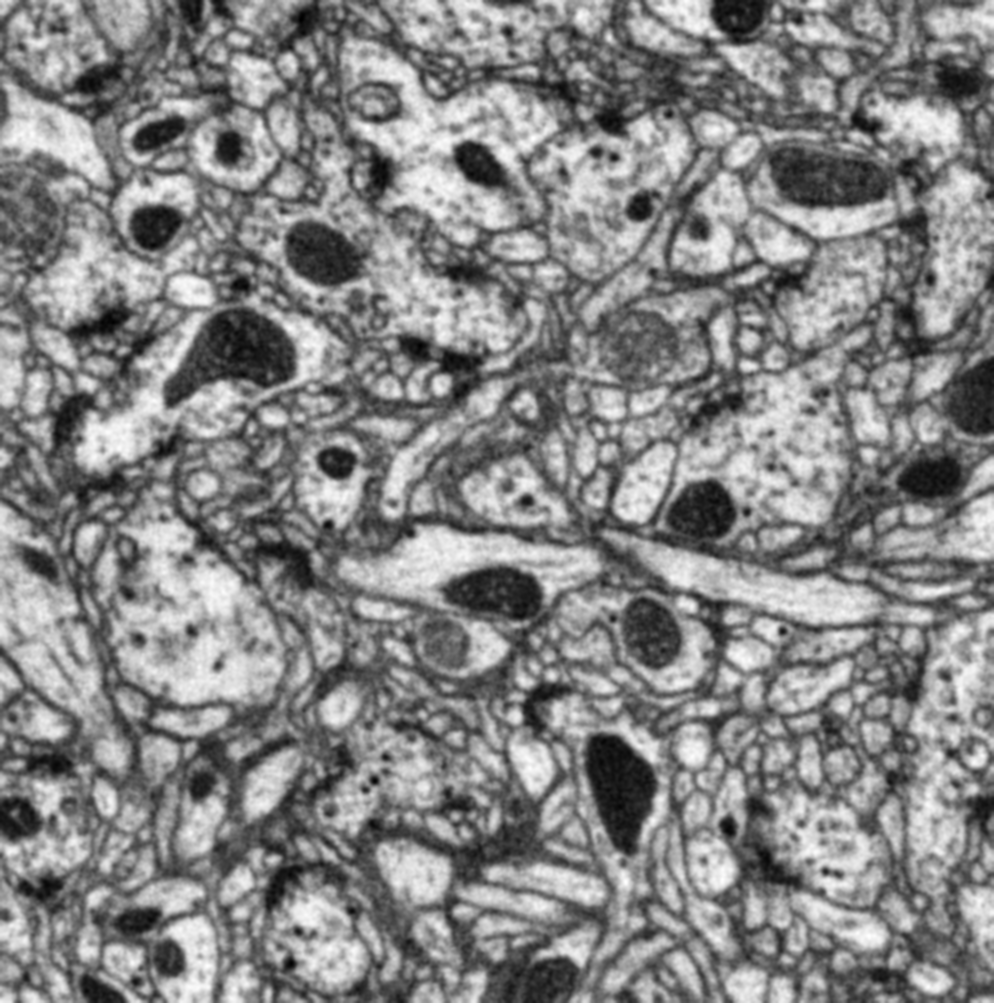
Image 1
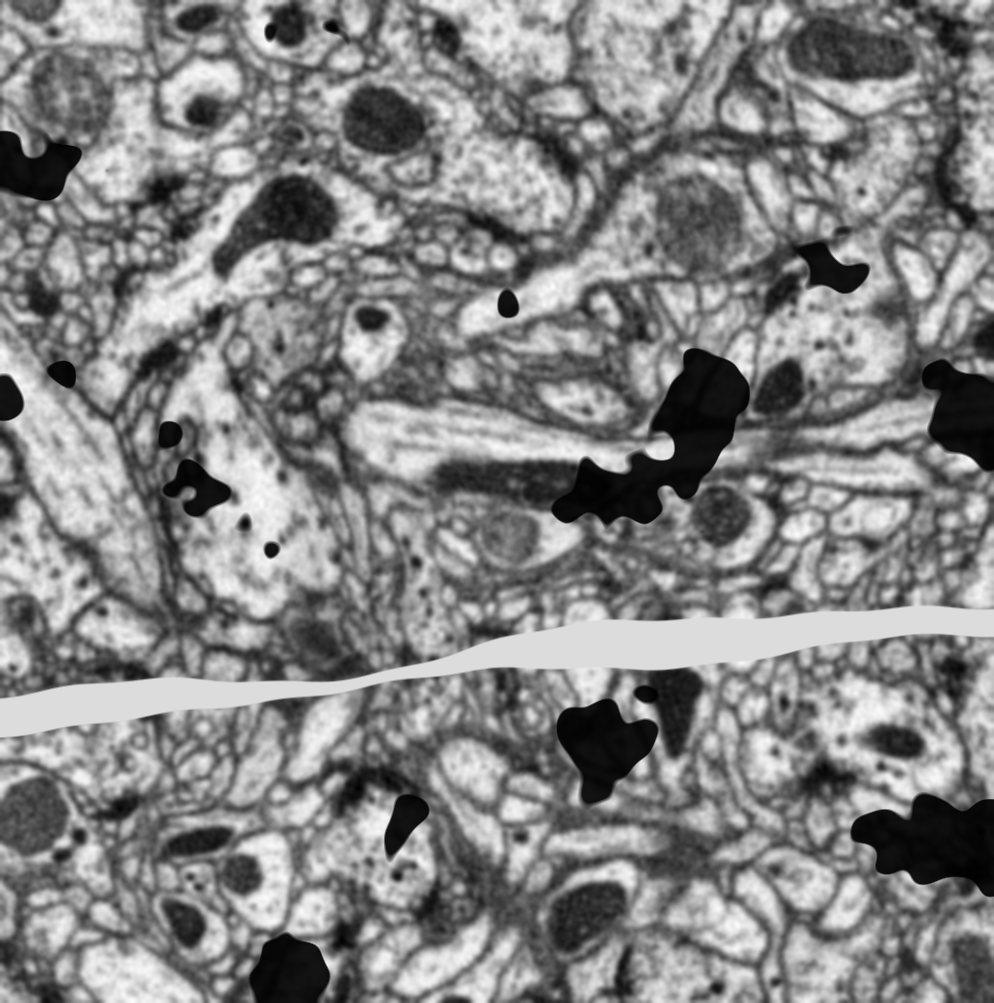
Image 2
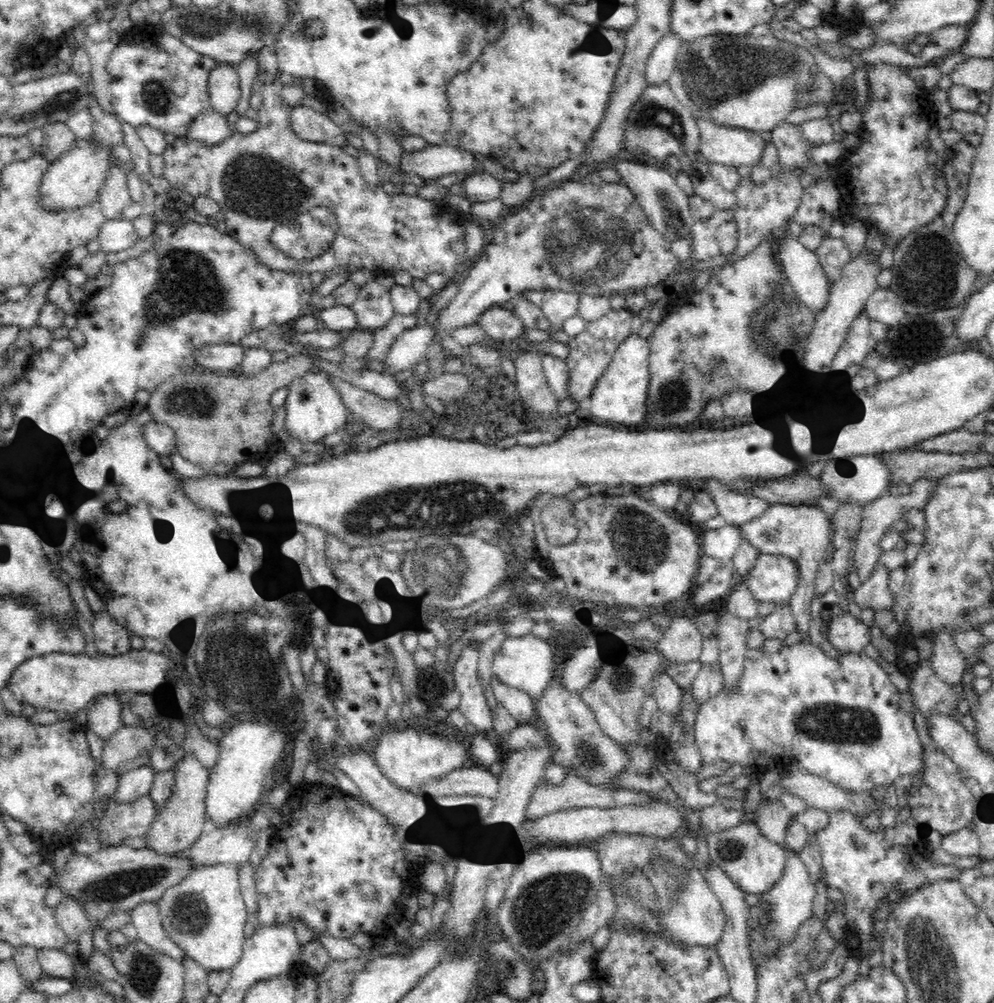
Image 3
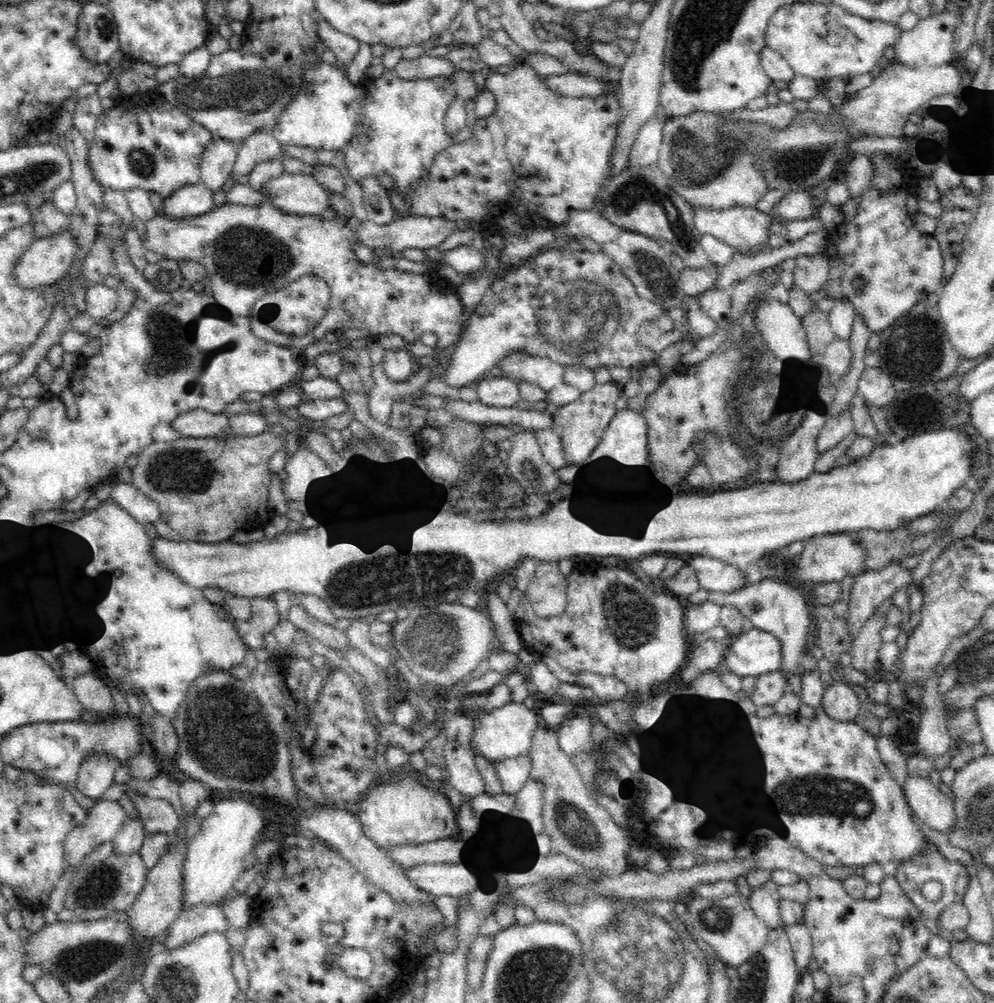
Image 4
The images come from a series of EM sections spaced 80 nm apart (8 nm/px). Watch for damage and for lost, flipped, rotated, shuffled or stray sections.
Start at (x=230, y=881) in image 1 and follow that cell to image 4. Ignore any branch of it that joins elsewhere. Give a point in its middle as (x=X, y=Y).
(x=194, y=921)

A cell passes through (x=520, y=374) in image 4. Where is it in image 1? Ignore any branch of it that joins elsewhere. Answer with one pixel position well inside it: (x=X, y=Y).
(x=608, y=404)

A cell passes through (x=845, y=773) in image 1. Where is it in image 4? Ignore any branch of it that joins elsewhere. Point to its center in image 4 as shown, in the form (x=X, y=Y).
(x=840, y=703)

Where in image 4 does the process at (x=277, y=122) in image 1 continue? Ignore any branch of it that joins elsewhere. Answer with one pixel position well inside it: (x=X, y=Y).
(x=218, y=161)

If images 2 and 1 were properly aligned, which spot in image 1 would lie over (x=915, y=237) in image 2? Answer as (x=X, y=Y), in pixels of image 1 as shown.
(x=862, y=369)

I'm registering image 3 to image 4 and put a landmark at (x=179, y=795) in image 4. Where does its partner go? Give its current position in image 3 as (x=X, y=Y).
(x=192, y=726)

